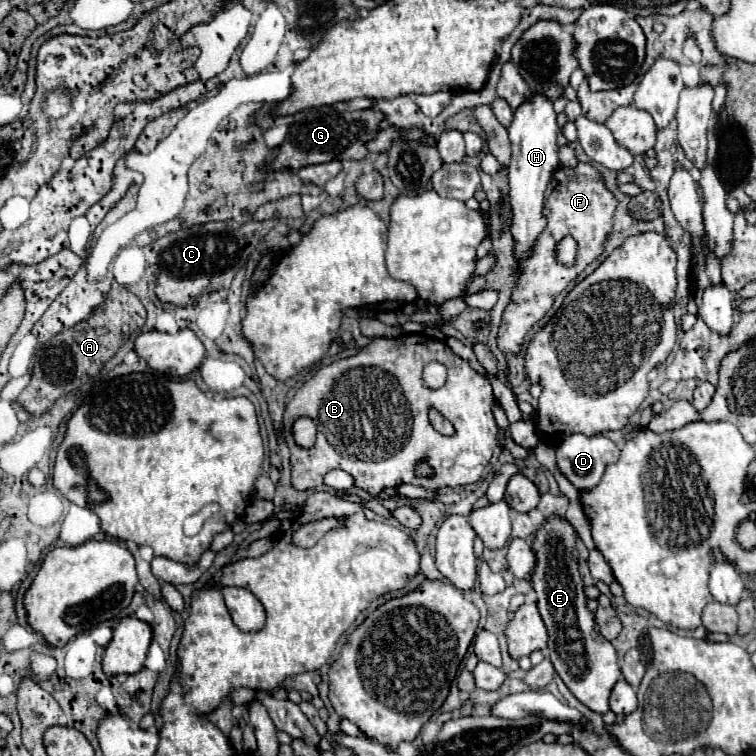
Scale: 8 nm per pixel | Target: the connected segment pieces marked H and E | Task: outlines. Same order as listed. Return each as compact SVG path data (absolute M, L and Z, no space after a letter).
M533 94L533 100L527 100L515 110L515 118L509 126L511 140L511 164L509 164L509 198L513 208L513 224L511 232L515 238L515 256L519 260L531 254L531 246L537 236L543 232L547 220L543 218L543 194L559 166L557 158L557 114L553 110L553 102L549 102L541 94Z
M549 518L535 532L531 542L537 556L537 566L533 572L533 588L537 592L537 606L549 632L549 660L553 662L557 674L567 684L567 688L593 712L609 712L609 696L615 682L621 678L617 664L617 652L609 640L597 632L593 612L587 610L585 586L573 558L575 550L575 530L565 518Z

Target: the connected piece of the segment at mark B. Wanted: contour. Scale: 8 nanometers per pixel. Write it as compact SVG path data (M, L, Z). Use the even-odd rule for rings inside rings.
M415 334L415 336L403 336L403 338L373 338L373 342L371 342L367 348L363 348L357 356L351 356L351 358L345 358L345 360L337 360L337 362L333 362L333 364L329 364L329 366L323 366L311 380L307 380L307 382L295 392L293 400L287 404L285 414L283 414L283 424L285 424L287 444L289 444L289 448L291 448L291 468L293 468L293 470L291 470L291 474L293 474L293 480L291 480L291 482L293 482L293 488L297 488L297 490L317 490L317 488L323 486L323 476L325 476L329 470L333 470L333 468L341 468L341 470L349 472L349 474L353 476L353 480L355 480L355 486L361 488L361 490L365 490L365 492L369 492L371 496L377 496L377 494L381 494L385 488L397 488L397 486L401 486L401 484L423 486L423 488L433 490L433 492L439 490L439 488L443 488L443 486L465 486L465 484L473 484L473 482L477 482L477 480L481 478L481 474L483 474L485 466L489 464L491 454L493 454L493 450L495 450L495 446L497 446L497 422L495 422L493 412L491 412L493 402L495 402L495 398L493 398L493 390L491 390L489 378L483 376L483 374L479 374L467 360L459 358L457 354L453 354L453 352L449 350L449 346L445 346L445 344L441 344L441 342L423 342L423 338L421 338L419 334ZM433 360L445 364L445 366L447 366L447 372L449 372L447 384L445 384L443 388L439 388L439 390L427 388L427 386L423 384L423 380L421 380L421 370L423 370L423 366L429 364L429 362L433 362ZM431 408L435 408L437 412L441 412L441 414L455 426L455 436L443 436L443 434L439 434L439 432L429 424L429 410L431 410ZM301 416L311 418L311 420L315 422L315 426L317 426L317 440L315 440L313 448L301 448L301 446L297 446L295 440L293 440L293 422L295 422L297 418L301 418ZM423 458L429 460L429 462L431 462L429 466L435 470L435 474L433 474L431 478L419 478L419 476L413 474L415 462L417 462L417 460L423 460Z

